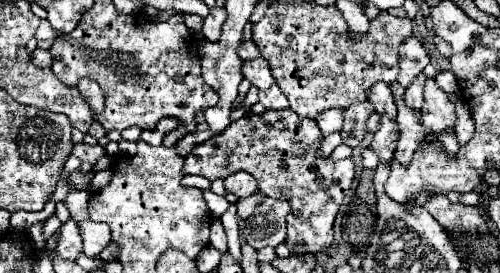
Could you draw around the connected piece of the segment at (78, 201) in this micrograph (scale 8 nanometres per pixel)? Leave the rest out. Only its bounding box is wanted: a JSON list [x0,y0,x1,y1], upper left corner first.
[64,190,91,222]

